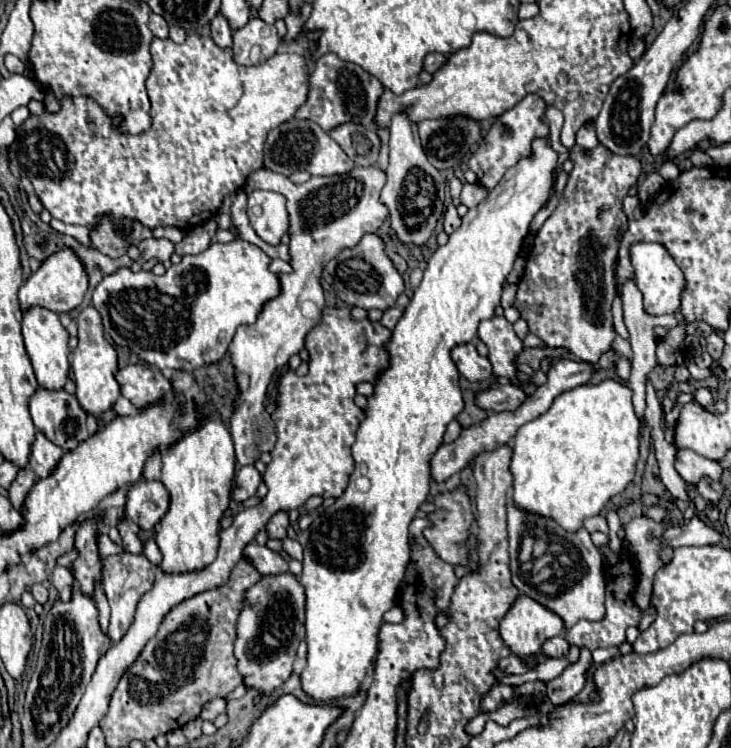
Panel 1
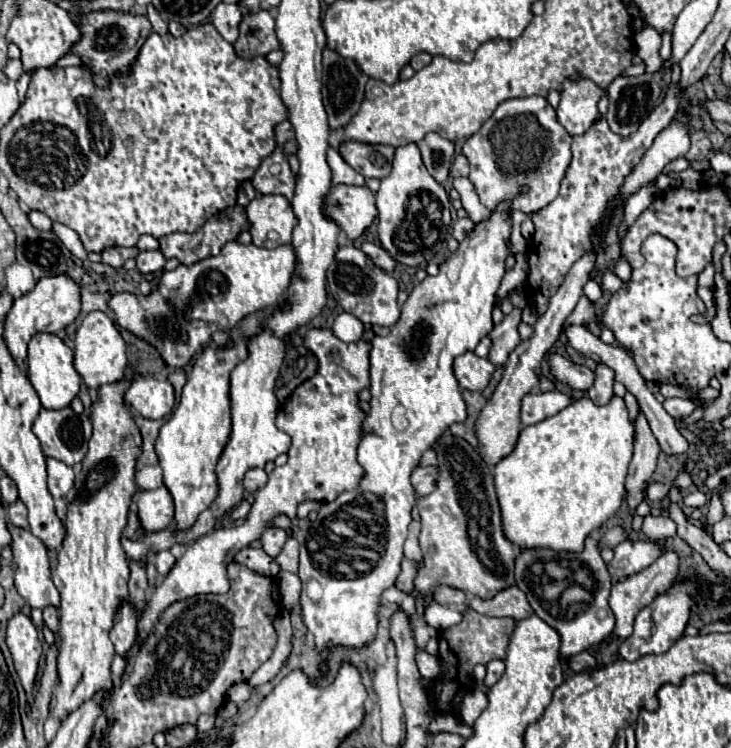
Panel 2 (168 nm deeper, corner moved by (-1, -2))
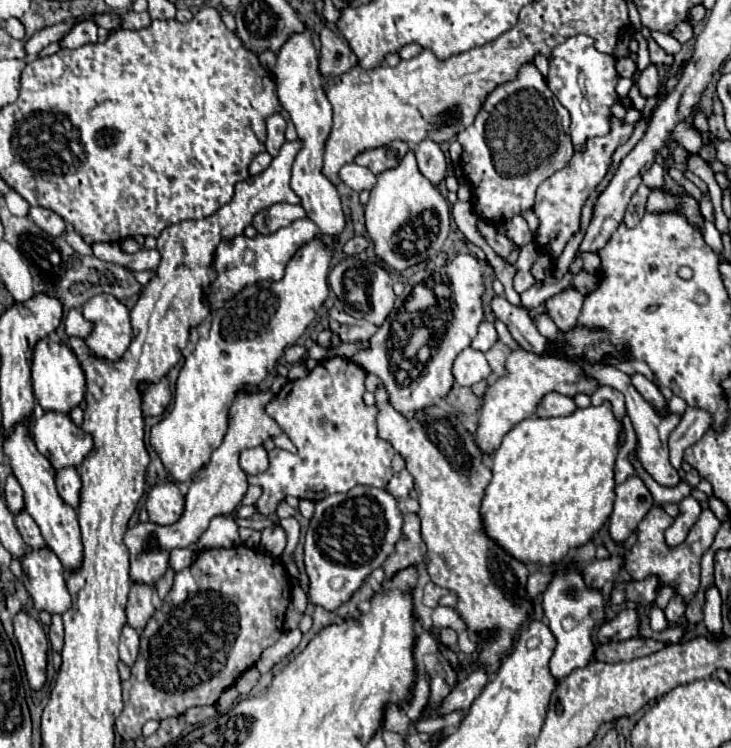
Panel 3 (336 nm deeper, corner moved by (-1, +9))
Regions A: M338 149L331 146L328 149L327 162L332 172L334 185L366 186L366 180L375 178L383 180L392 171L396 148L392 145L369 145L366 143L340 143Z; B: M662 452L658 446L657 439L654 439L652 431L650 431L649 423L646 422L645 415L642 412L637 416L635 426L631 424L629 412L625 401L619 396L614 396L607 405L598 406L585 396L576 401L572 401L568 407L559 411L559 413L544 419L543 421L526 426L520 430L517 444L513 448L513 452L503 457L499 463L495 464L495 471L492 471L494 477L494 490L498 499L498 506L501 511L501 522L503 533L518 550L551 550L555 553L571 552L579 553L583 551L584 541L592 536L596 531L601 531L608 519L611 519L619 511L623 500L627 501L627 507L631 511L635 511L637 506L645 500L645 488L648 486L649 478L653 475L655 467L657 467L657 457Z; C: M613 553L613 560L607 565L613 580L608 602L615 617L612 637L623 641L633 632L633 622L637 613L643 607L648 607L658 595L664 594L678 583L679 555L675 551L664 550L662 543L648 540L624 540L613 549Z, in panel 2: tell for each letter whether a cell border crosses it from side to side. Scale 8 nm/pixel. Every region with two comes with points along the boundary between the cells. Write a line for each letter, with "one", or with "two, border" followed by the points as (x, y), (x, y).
A: two, border (338, 149), (341, 157), (366, 179)
B: two, border (634, 426), (632, 457), (624, 478), (624, 498)
C: two, border (664, 551), (635, 574), (613, 581)

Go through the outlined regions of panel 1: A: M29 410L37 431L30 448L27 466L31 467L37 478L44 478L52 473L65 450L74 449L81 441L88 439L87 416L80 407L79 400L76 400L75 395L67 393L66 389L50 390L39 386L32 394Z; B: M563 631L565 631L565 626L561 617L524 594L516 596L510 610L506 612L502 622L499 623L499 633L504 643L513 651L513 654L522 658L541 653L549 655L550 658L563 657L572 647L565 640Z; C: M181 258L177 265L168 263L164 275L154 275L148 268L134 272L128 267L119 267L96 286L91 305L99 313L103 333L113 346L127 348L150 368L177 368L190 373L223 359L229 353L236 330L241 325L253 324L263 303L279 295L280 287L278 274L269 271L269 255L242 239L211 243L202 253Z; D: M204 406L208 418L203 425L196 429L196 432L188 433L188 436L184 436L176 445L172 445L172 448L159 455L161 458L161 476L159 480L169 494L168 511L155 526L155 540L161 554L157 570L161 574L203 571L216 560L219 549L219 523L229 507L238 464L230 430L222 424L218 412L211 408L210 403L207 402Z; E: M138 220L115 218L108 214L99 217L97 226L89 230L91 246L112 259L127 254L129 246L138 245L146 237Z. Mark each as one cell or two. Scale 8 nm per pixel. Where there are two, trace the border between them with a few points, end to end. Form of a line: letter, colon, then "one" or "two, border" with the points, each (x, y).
A: two, border (37, 430), (41, 430), (52, 441), (65, 449)
B: two, border (562, 634), (555, 634), (547, 638), (540, 645), (542, 652)
C: one
D: one
E: one

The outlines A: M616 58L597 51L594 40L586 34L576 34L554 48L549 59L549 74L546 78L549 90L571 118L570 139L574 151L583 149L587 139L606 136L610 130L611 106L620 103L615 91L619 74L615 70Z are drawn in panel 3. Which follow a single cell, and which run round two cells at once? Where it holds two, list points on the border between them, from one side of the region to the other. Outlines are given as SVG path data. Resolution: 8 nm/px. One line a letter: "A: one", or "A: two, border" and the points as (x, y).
A: one

